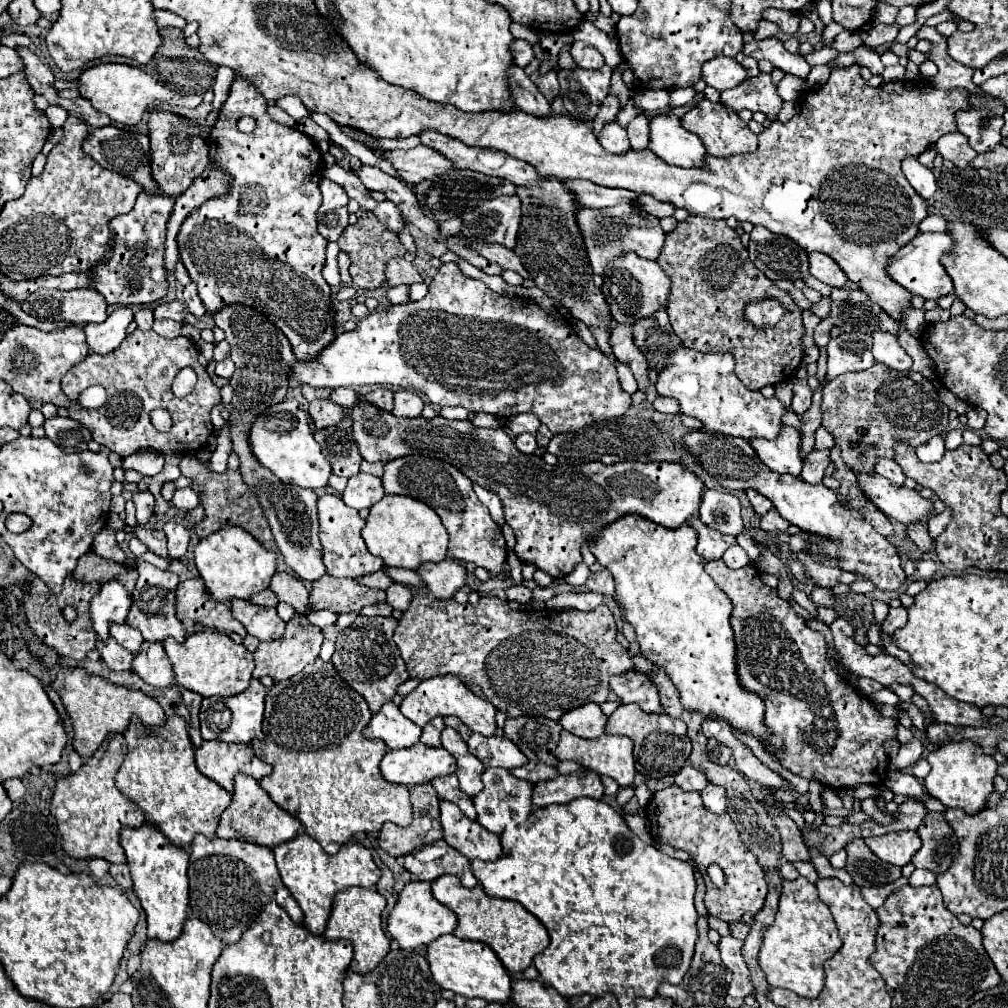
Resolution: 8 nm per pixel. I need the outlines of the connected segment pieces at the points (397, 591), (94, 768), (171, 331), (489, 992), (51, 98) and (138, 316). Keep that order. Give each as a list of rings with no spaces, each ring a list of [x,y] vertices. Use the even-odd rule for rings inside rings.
[[[392,582],[388,588],[386,588],[386,602],[392,606],[392,608],[398,608],[398,610],[406,610],[408,604],[412,600],[412,592],[408,586],[404,584],[396,584]]]
[[[112,734],[96,752],[90,756],[78,772],[72,772],[56,782],[50,812],[56,818],[58,832],[62,836],[62,848],[72,858],[104,858],[110,864],[124,864],[126,856],[118,842],[122,826],[138,828],[144,822],[140,808],[124,798],[116,788],[114,776],[126,756],[126,742],[122,734]]]
[[[156,320],[152,330],[164,338],[178,338],[182,334],[182,324],[174,320]]]
[[[444,934],[438,940],[432,940],[426,948],[426,960],[430,964],[432,978],[440,988],[452,990],[466,998],[484,998],[486,1002],[506,1004],[510,1000],[510,974],[484,942],[460,940],[454,934]]]
[[[16,46],[14,50],[18,52],[18,56],[24,62],[24,74],[26,74],[26,80],[30,82],[30,86],[34,88],[34,92],[42,94],[50,104],[58,104],[60,98],[58,98],[58,92],[52,88],[54,74],[50,72],[50,68],[44,66],[30,48]]]
[[[148,308],[138,310],[138,312],[134,314],[134,322],[138,324],[138,328],[142,328],[142,330],[150,330],[150,328],[152,328],[152,322],[154,322],[152,310],[148,310]]]

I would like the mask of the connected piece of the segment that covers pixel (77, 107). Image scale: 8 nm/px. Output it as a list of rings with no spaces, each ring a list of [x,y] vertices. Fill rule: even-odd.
[[[62,98],[58,105],[68,112],[74,111],[92,128],[102,128],[102,126],[110,124],[110,118],[106,118],[106,114],[98,114],[98,110],[94,110],[90,106],[90,102],[86,102],[84,98],[76,98],[75,100]]]

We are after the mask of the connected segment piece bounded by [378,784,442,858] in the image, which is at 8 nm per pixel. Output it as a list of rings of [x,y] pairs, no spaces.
[[[418,784],[414,788],[410,788],[410,804],[412,804],[412,822],[404,828],[394,826],[394,824],[384,824],[380,834],[378,834],[378,844],[384,852],[388,852],[390,856],[398,858],[398,856],[406,856],[412,854],[414,850],[432,844],[436,840],[442,840],[442,826],[440,826],[440,800],[436,796],[436,790],[430,784]]]

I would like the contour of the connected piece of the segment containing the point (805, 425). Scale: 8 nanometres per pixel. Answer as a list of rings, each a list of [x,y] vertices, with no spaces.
[[[820,386],[816,392],[814,392],[814,398],[812,398],[812,406],[806,410],[806,414],[800,416],[800,436],[802,436],[802,458],[806,458],[812,450],[814,450],[814,434],[816,430],[820,428],[820,422],[822,422],[822,410],[820,410],[820,402],[822,402],[822,388]]]

